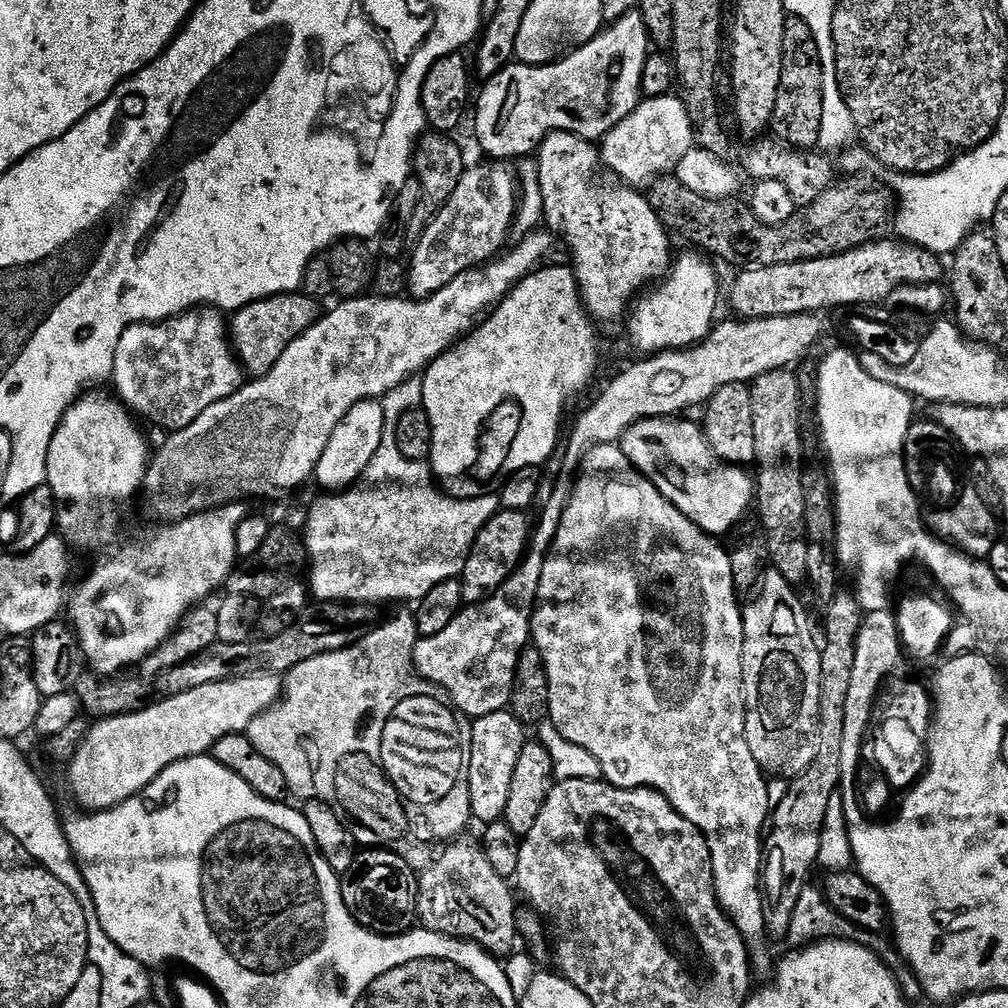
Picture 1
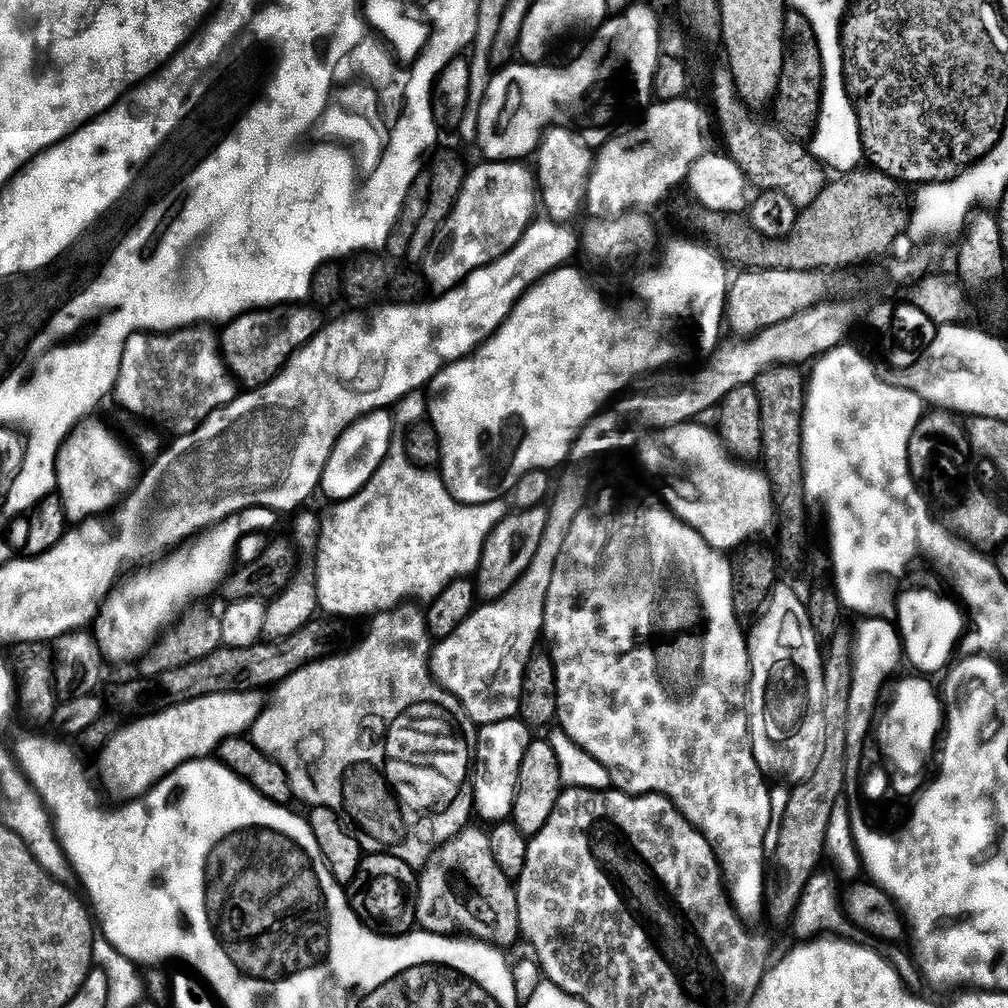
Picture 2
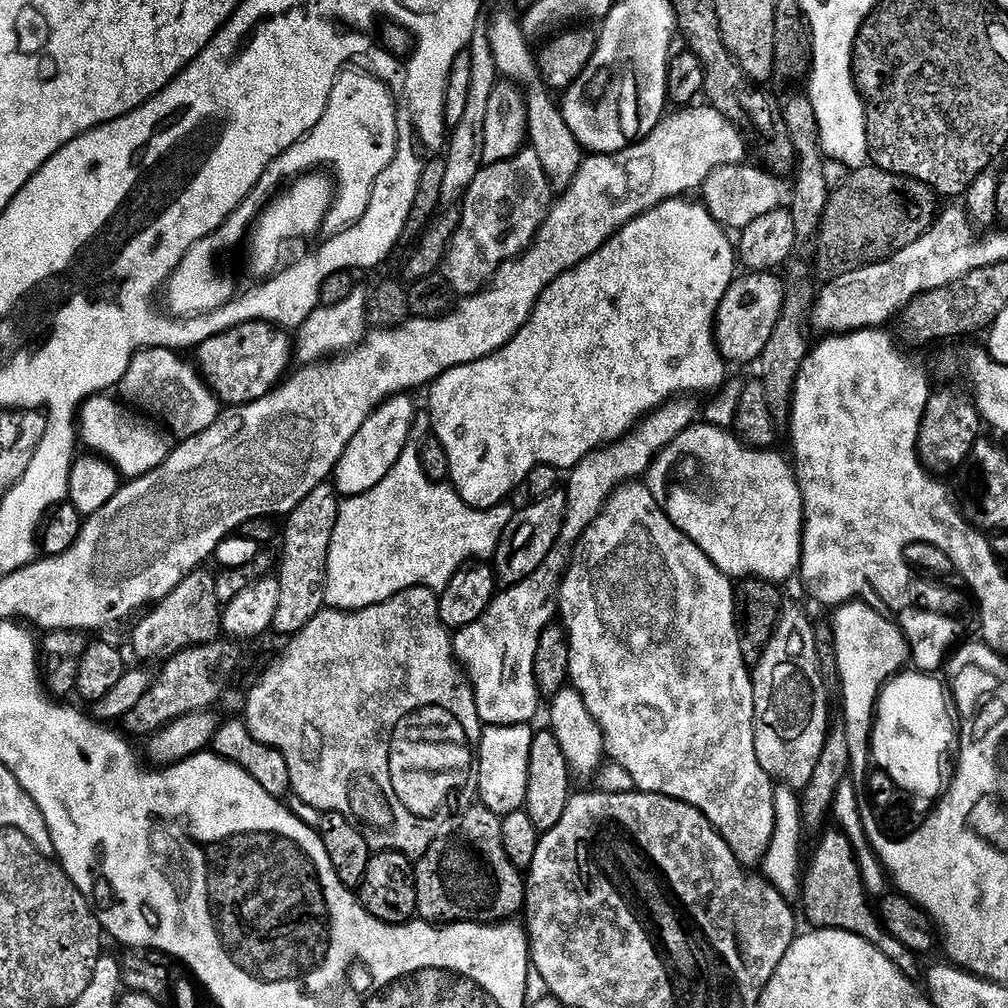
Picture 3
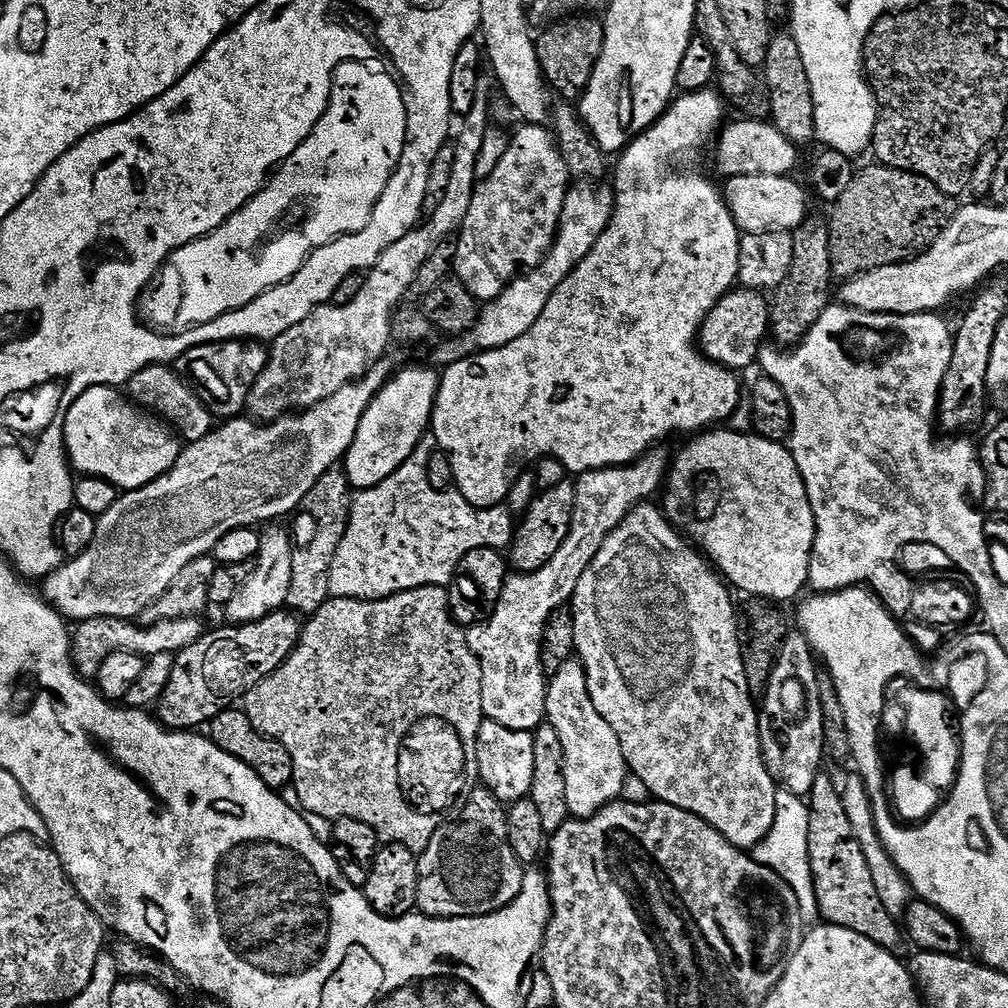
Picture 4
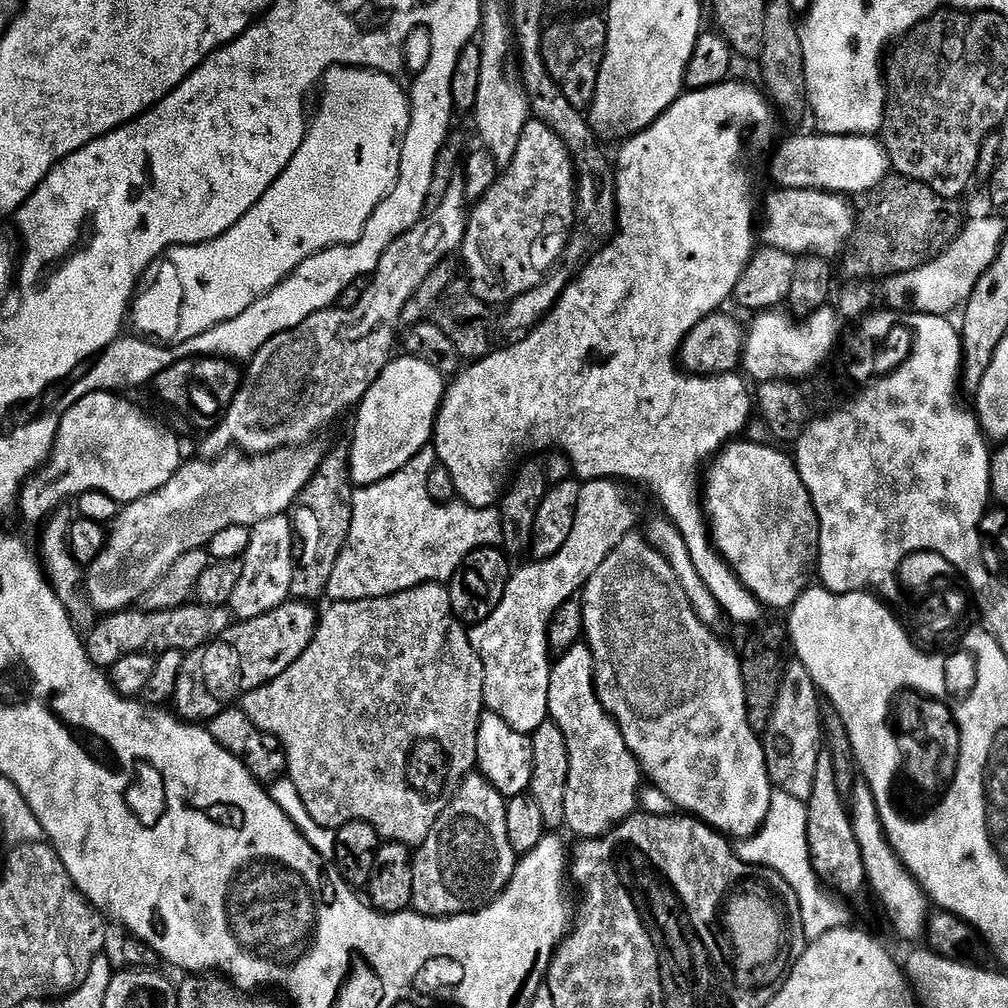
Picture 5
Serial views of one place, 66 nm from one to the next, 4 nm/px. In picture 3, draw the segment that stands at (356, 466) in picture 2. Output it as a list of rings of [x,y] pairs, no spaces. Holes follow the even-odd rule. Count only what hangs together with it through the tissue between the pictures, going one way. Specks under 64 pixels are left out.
[[[397,394],[385,400],[346,446],[334,473],[334,487],[341,497],[357,496],[378,486],[378,482],[382,482],[382,478],[390,474],[394,462],[398,462],[418,411],[417,405],[412,405],[408,396],[411,395]]]

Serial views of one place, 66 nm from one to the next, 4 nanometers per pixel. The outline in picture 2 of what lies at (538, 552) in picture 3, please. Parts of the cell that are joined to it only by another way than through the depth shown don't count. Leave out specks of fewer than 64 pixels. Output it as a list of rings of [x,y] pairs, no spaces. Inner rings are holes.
[[[541,506],[527,510],[516,510],[500,522],[485,542],[484,552],[478,569],[478,596],[487,602],[502,598],[530,570],[530,562],[534,562],[534,554],[538,554],[538,546],[542,546],[542,536],[546,534],[549,509]]]

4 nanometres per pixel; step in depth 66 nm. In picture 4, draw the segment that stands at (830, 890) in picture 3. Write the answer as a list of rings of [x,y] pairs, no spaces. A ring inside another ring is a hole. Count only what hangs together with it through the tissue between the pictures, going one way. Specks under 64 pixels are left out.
[[[827,774],[816,777],[806,812],[809,815],[806,829],[808,862],[820,920],[854,930],[854,934],[870,938],[870,942],[882,946],[882,950],[891,956],[903,957],[906,933],[897,917],[890,915],[886,906],[882,906],[882,898],[878,898],[874,878],[870,878],[870,868],[866,866],[866,854],[862,854],[862,846],[858,846],[858,838],[854,838],[850,818],[846,818],[841,789]]]

